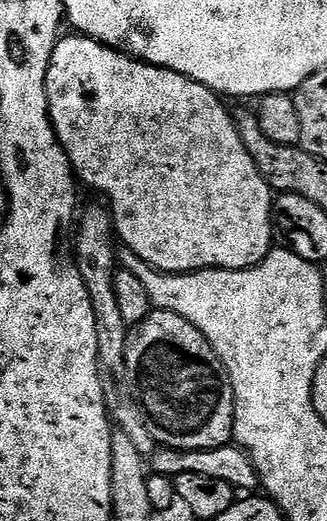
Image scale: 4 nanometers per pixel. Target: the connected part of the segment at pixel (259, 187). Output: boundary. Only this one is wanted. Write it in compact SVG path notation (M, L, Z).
M79 33L66 35L57 38L56 48L50 57L50 65L46 73L48 112L52 118L58 141L70 161L77 180L83 186L85 183L86 186L93 187L98 194L108 198L106 207L112 216L112 225L119 242L131 249L142 261L149 263L151 267L170 273L186 273L202 269L246 269L262 262L274 247L274 242L272 243L272 235L274 239L272 217L274 192L258 173L250 153L246 153L246 145L236 128L233 112L231 110L228 112L224 108L225 100L215 91L206 89L206 85L190 77L182 77L182 73L174 73L170 69L144 63L141 59L124 55L114 50L113 47L102 45Z

